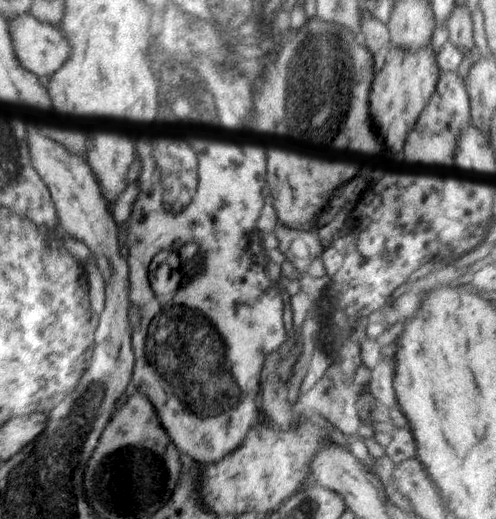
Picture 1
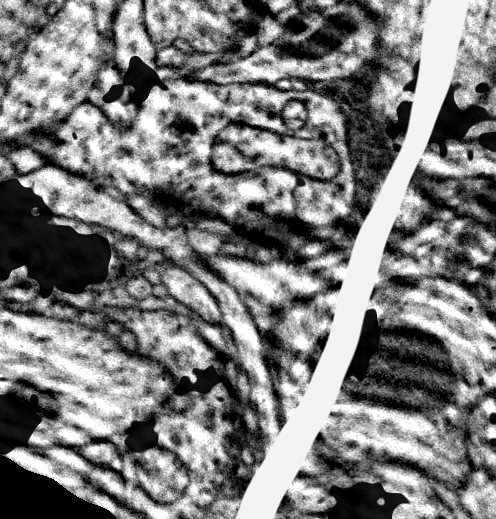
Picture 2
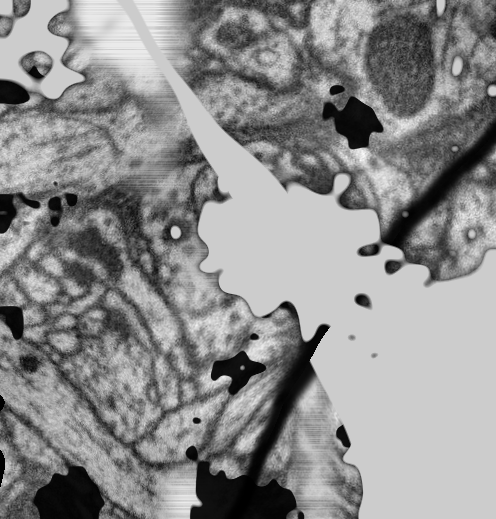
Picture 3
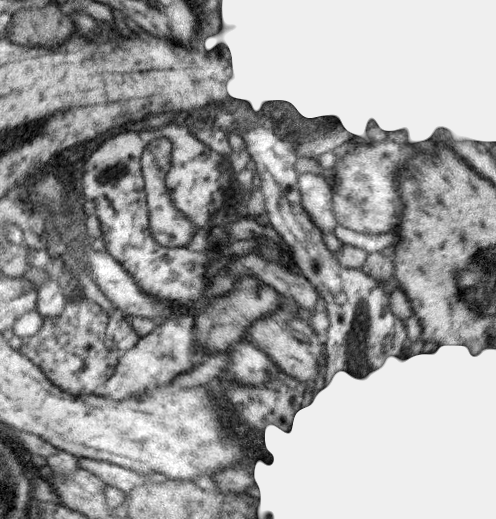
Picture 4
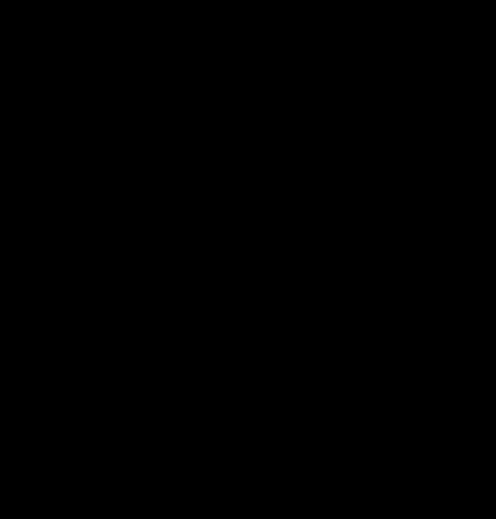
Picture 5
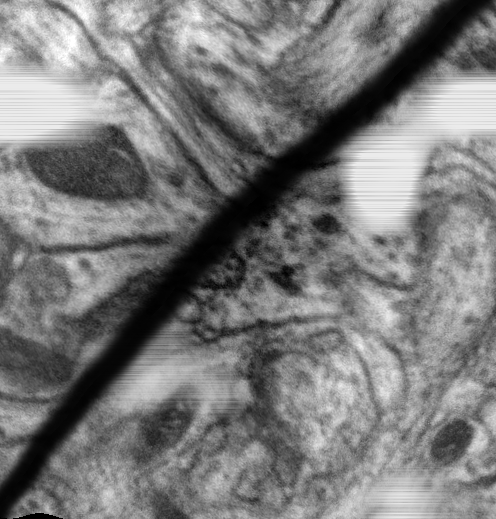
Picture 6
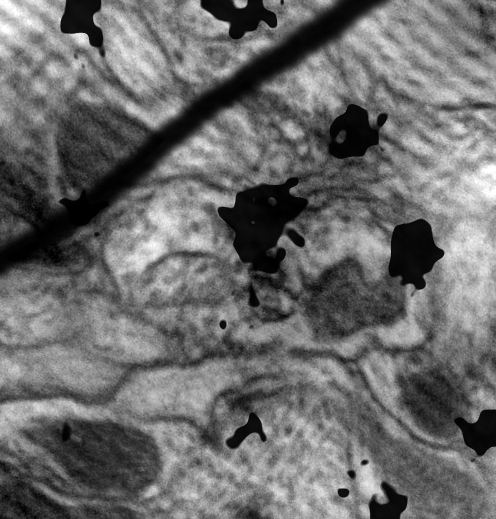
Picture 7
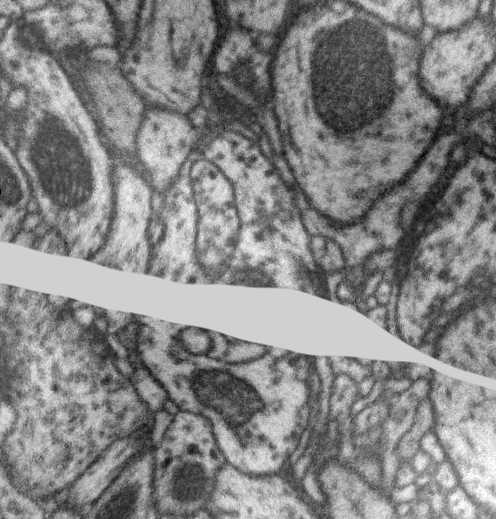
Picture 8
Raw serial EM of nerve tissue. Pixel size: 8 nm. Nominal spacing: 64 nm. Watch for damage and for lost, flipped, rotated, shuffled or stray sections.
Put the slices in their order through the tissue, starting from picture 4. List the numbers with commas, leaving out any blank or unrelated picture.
4, 3, 2, 6, 8, 7, 1

